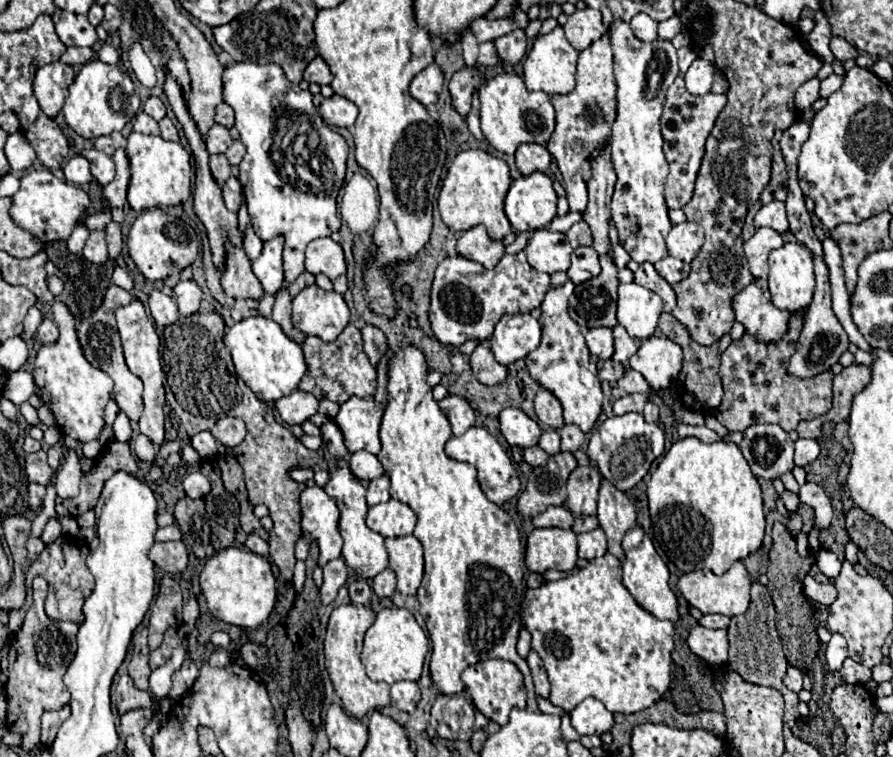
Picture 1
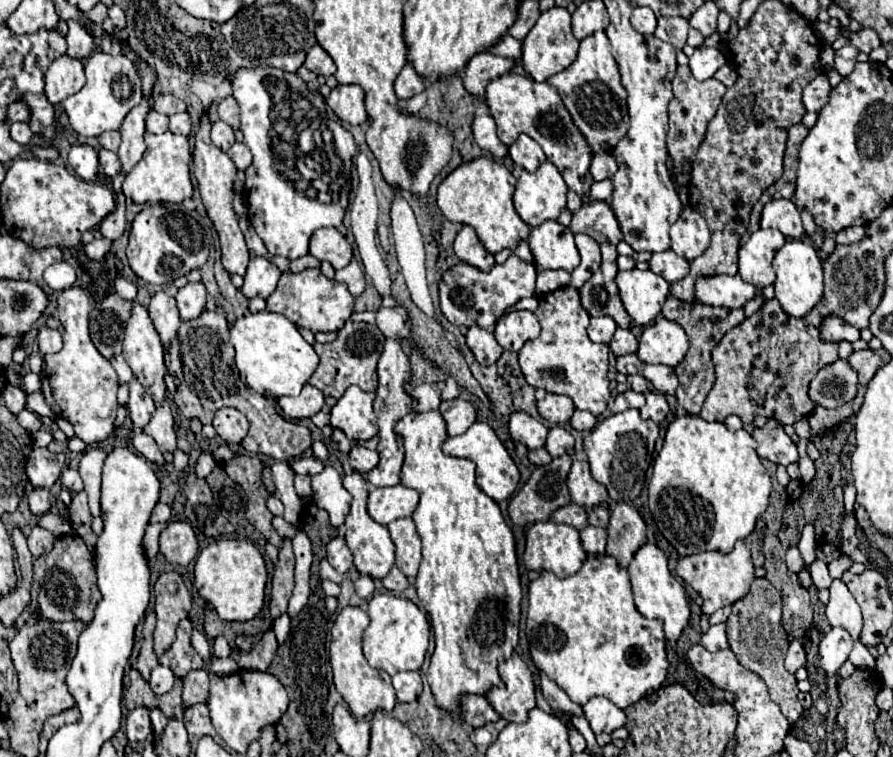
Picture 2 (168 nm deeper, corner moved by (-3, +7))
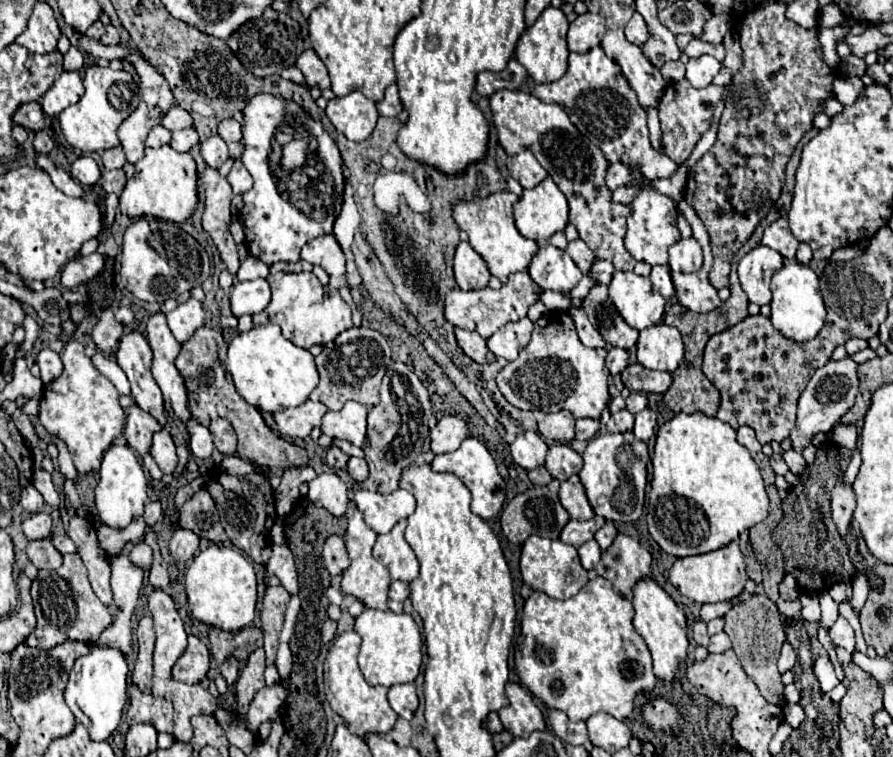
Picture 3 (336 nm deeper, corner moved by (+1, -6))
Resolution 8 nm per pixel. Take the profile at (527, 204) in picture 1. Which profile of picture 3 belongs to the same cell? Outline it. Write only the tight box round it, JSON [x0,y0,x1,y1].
[513,177,567,243]

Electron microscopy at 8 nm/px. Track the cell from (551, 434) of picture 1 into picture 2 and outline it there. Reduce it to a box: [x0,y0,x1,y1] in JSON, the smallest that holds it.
[545,426,575,458]

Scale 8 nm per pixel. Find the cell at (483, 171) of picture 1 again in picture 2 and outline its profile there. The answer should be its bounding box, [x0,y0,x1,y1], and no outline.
[437,158,531,254]

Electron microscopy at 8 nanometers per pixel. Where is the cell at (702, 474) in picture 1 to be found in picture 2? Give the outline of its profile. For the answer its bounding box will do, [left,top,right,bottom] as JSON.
[649,414,771,556]

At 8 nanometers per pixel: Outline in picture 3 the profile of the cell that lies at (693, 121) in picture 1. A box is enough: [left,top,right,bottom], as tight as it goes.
[659,79,723,163]

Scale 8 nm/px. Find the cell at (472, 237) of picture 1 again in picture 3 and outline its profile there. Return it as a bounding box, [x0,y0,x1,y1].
[453,241,491,291]

